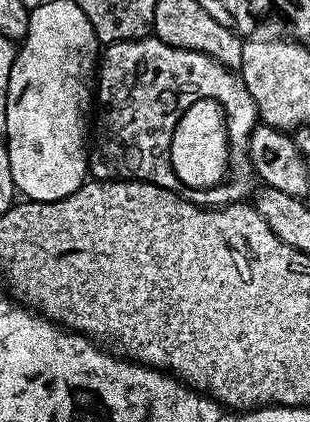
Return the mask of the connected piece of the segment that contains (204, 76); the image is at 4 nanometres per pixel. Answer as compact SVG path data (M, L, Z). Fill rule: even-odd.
M156 37L110 43L100 56L99 74L95 79L95 130L89 147L89 175L94 180L141 179L173 191L173 131L183 113L207 97L221 97L233 113L237 161L231 165L237 179L228 183L225 191L213 191L201 197L203 201L195 201L194 204L227 207L231 203L248 200L255 191L249 138L259 123L259 116L255 101L251 101L251 93L247 93L247 85L240 74L219 61L198 51L172 47Z

